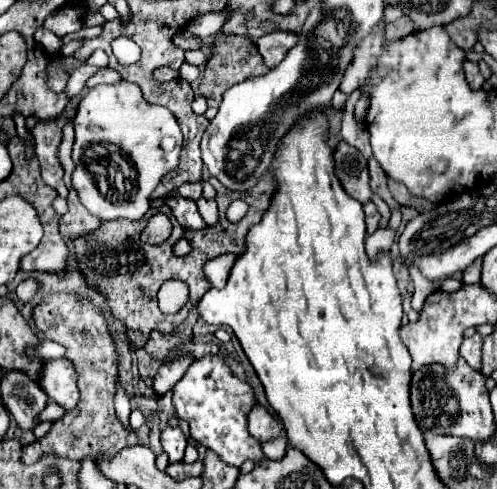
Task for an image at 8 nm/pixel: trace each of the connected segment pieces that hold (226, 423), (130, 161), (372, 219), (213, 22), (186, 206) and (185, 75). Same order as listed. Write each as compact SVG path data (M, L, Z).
M219 354L195 360L185 376L173 386L173 408L177 416L189 424L191 436L221 456L225 464L237 468L247 458L255 462L263 458L261 442L247 432L247 414L255 404L253 388L245 380L239 380Z
M127 80L116 84L99 84L87 90L83 100L79 102L77 114L73 118L75 128L75 144L73 144L73 162L75 172L71 176L71 184L79 194L81 204L99 220L141 220L149 210L149 196L161 182L161 178L177 166L183 134L175 120L175 116L163 108L149 104L141 88Z
M373 202L365 204L365 222L367 222L367 232L373 234L377 228L379 228L379 220L381 220L381 214L377 210L377 206Z
M225 7L219 12L210 12L194 18L187 24L185 29L193 35L204 39L204 37L217 34L225 23L227 16L229 16L229 10Z
M171 196L165 200L165 204L175 214L177 222L185 228L205 228L205 220L201 218L195 200L183 198L183 196Z
M184 62L179 69L179 77L189 83L195 82L199 78L199 75L199 68L187 62Z

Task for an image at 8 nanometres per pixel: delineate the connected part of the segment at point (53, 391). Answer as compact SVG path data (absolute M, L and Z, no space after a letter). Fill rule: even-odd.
M67 358L45 362L41 370L41 388L53 402L63 406L65 410L75 408L79 402L77 372Z

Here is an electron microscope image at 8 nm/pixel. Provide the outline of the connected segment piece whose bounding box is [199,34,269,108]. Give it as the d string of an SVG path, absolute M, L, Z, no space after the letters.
M219 34L215 38L215 42L211 44L211 58L205 64L205 74L203 80L199 84L199 94L207 98L209 108L219 108L221 98L225 94L225 90L229 90L233 84L239 84L247 78L255 78L255 76L263 76L269 72L269 68L265 68L261 54L257 52L255 42L249 36L241 36L241 34Z

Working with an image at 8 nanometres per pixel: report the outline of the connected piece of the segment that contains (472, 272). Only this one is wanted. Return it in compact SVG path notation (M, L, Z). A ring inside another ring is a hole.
M473 260L469 268L463 270L463 284L477 284L481 280L481 260Z

